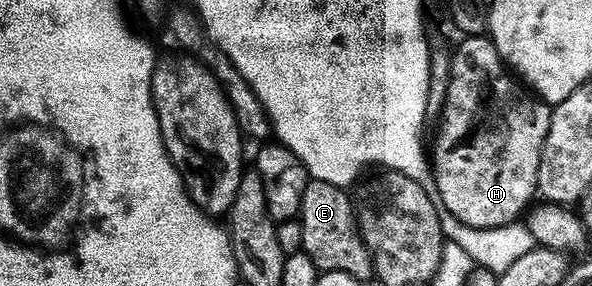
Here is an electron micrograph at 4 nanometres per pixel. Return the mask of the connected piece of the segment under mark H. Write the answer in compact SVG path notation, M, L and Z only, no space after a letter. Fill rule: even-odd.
M472 33L461 39L464 40L457 47L455 44L452 51L452 73L458 73L464 79L468 79L468 75L472 73L472 75L478 75L478 79L472 77L472 81L478 81L478 85L490 83L488 101L492 101L490 105L496 113L496 119L500 119L500 123L494 119L494 125L498 125L498 129L488 141L492 145L490 149L492 151L496 149L502 155L482 155L480 165L476 163L476 167L456 165L454 155L446 153L446 139L452 139L452 137L443 135L437 130L432 151L430 147L430 163L438 163L438 169L432 169L432 176L435 177L438 190L442 193L443 204L453 213L458 222L474 227L506 226L517 222L529 210L537 194L538 165L542 157L542 145L550 129L552 107L531 90L522 91L521 84L510 74L509 68L501 59L491 38L480 33ZM490 89L492 93L498 93L498 97L492 95L490 99ZM506 99L512 103L506 103Z

